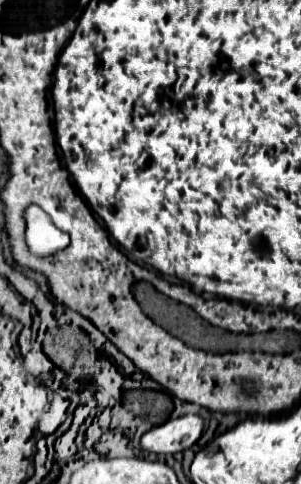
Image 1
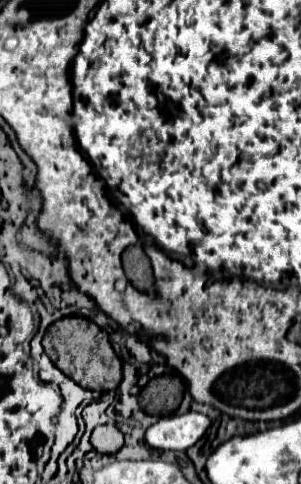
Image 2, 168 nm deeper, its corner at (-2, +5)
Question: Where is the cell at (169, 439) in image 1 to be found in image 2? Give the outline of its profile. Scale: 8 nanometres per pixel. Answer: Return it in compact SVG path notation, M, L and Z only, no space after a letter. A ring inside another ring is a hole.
M197 411L183 415L169 415L151 425L145 433L145 441L153 449L161 451L185 451L195 445L209 427L209 417Z

